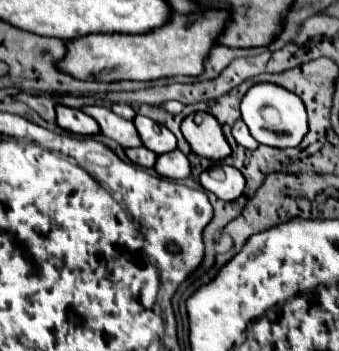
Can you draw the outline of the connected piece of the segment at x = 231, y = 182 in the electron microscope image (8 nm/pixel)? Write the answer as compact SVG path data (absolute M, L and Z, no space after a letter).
M222 165L222 171L224 171L224 179L222 181L216 181L210 171L202 171L200 173L200 185L214 193L218 199L222 201L234 201L242 195L244 191L244 177L238 169L230 167L230 165Z

